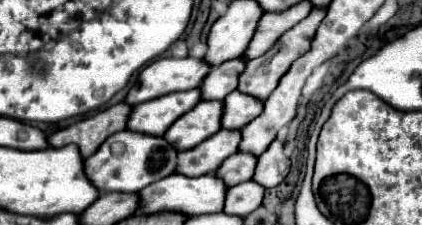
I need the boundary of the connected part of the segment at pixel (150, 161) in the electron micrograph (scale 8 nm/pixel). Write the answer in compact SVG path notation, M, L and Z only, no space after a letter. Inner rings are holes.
M121 130L115 132L111 138L107 138L107 142L103 142L103 146L91 158L85 160L85 174L101 192L113 192L113 190L139 192L145 186L175 174L175 166L177 166L177 150L165 138L133 130ZM111 142L123 142L125 152L121 156L113 156L109 150Z

